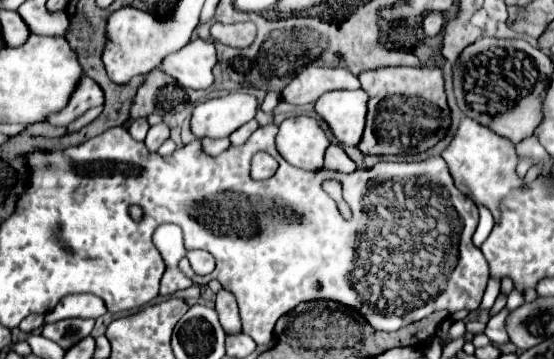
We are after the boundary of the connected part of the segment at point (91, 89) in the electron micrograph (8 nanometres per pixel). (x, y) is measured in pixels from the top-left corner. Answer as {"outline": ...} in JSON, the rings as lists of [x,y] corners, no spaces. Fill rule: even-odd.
{"outline":[[[83,75],[83,79],[79,81],[75,93],[71,95],[67,107],[63,111],[48,117],[47,122],[51,123],[53,127],[67,127],[71,121],[81,117],[85,111],[89,111],[91,107],[99,107],[99,105],[103,105],[101,87],[93,79]]]}

